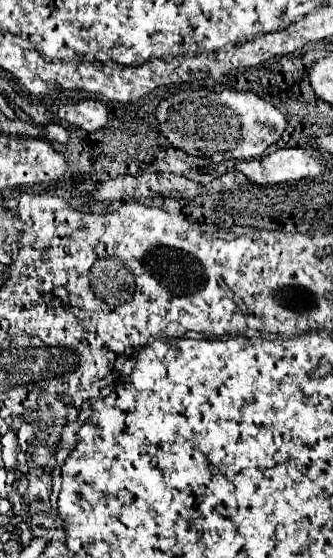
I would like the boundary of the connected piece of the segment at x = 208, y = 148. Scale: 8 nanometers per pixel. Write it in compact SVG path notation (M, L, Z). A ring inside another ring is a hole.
M184 90L162 100L156 108L160 130L174 148L184 150L190 156L202 156L212 162L238 162L260 158L268 146L276 144L286 126L286 116L256 96L254 92L210 92L210 90Z

